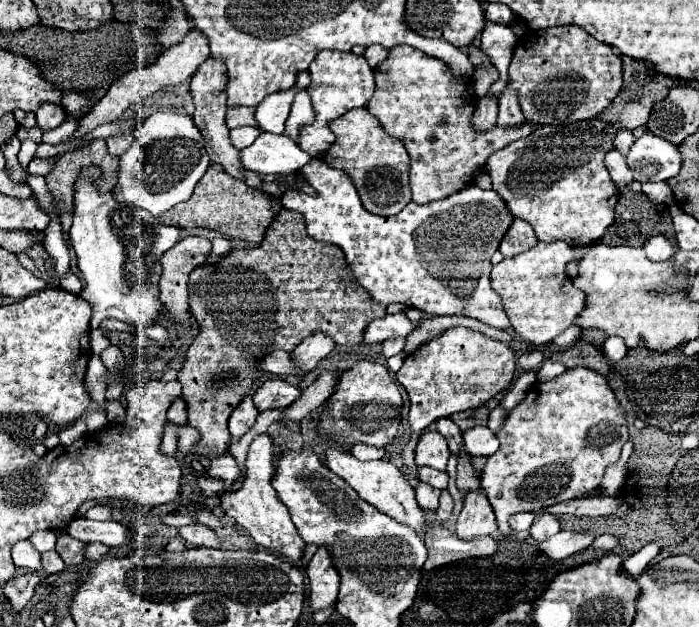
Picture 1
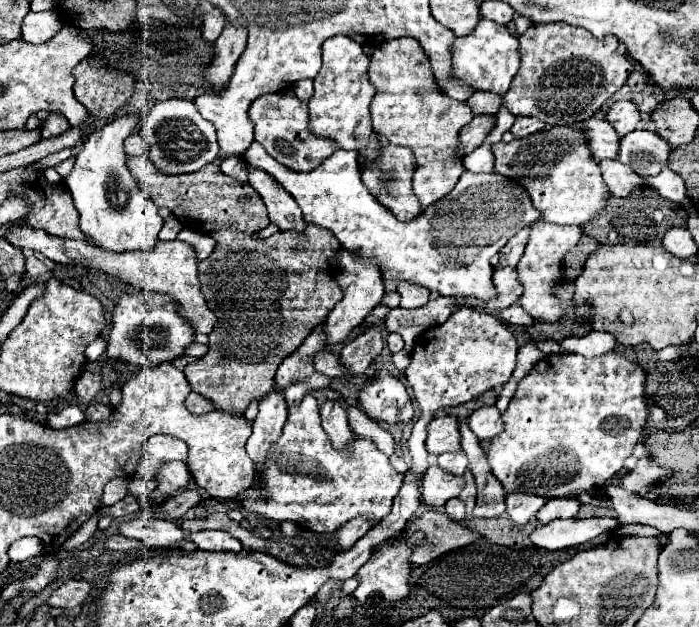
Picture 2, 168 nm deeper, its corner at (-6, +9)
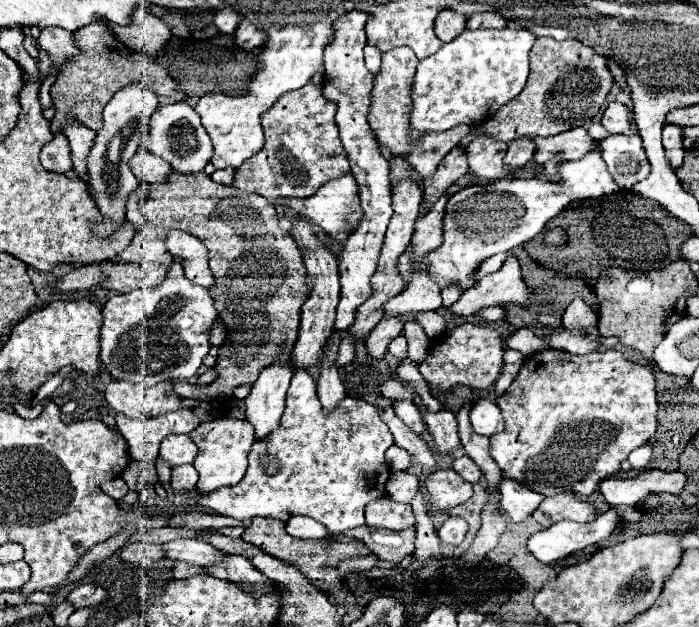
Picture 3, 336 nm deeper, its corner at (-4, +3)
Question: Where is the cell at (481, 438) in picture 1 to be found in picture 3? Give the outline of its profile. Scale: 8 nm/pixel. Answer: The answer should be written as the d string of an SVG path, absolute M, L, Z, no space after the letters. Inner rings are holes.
M478 398L472 404L470 422L472 422L474 432L478 432L482 436L492 436L492 434L504 430L504 420L502 420L500 408L488 398Z

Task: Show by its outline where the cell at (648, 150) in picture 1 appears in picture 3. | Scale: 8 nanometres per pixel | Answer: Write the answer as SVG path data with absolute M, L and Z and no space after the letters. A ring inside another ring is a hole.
M610 134L598 142L598 150L614 182L624 190L630 190L650 174L650 164L638 134Z

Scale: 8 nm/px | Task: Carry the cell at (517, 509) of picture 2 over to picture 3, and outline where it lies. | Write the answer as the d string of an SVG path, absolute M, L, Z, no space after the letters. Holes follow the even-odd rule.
M504 478L500 482L500 494L502 494L500 500L502 508L508 514L508 518L514 522L522 522L524 518L528 518L536 510L538 502L544 498L512 478Z

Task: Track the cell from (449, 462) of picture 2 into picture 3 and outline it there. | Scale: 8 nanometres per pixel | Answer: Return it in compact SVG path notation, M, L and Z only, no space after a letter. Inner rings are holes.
M462 456L462 458L454 460L454 470L456 470L466 482L470 482L470 484L474 484L474 482L478 482L478 480L482 478L480 466L478 466L472 458L468 458L468 456Z

